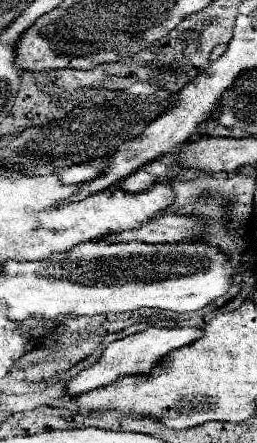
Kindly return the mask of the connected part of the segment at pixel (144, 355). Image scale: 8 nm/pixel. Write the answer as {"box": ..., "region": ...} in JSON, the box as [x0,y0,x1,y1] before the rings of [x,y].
{"box":[65,327,201,397],"region":[[[151,327],[151,329],[145,329],[141,333],[135,333],[135,335],[129,335],[121,341],[115,341],[111,343],[109,347],[105,347],[103,355],[99,357],[97,363],[93,363],[91,367],[83,369],[77,377],[73,377],[67,385],[65,385],[65,391],[71,395],[71,397],[77,397],[77,395],[83,395],[83,393],[89,393],[97,387],[105,387],[105,385],[111,385],[115,379],[119,379],[121,375],[145,375],[149,373],[169,351],[173,349],[179,349],[183,345],[187,345],[189,341],[193,343],[195,339],[201,337],[201,329],[195,329],[195,327],[177,327],[177,329],[159,329],[159,327]]]}

